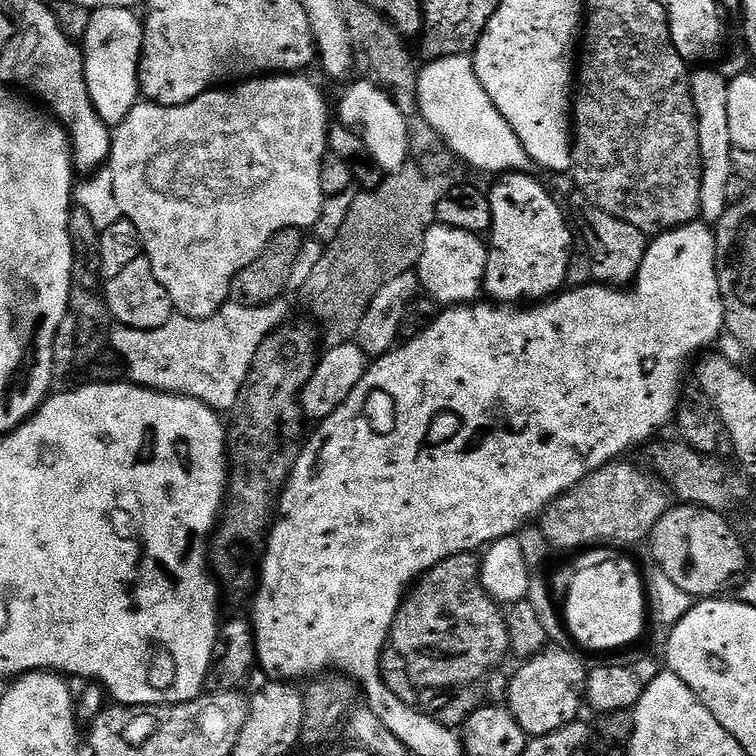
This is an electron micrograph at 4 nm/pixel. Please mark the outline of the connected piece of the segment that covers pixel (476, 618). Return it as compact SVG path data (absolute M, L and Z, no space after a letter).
M472 554L451 556L425 572L405 595L392 623L390 644L398 650L398 654L402 654L402 658L406 658L406 670L410 670L410 678L416 683L417 689L455 690L463 688L465 684L472 684L475 680L483 680L499 665L496 663L503 656L509 655L504 617L501 605L482 586L477 557Z

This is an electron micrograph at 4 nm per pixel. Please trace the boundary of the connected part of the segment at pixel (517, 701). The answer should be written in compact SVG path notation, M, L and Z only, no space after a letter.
M545 647L543 652L532 656L529 660L523 661L519 665L520 669L516 673L511 673L508 682L508 698L506 707L512 711L514 718L518 718L518 726L529 736L545 736L562 726L573 723L576 716L586 704L586 685L588 683L589 669L584 668L584 664L568 648Z

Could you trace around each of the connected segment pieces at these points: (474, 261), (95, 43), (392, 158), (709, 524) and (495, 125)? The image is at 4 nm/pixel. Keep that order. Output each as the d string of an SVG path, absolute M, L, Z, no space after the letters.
M435 223L422 242L418 265L421 289L440 306L467 306L481 295L488 261L488 248L475 232Z
M98 8L92 12L90 26L82 41L84 73L94 110L110 126L120 124L141 99L140 51L144 45L141 17L131 8Z
M363 78L357 81L345 92L340 102L339 121L360 131L367 149L370 150L381 171L399 172L407 165L410 158L406 116L398 110L397 104L381 88Z
M683 502L673 503L658 518L658 522L652 530L650 545L652 544L652 556L655 567L660 568L688 596L693 598L712 598L724 588L724 583L731 576L736 576L743 570L744 564L749 563L748 553L744 550L743 539L728 525L729 517L722 512L715 512L709 508L699 508L697 504L686 504Z
M471 55L451 56L425 63L416 78L416 103L420 105L420 115L425 122L442 137L453 155L459 159L461 156L470 167L477 168L480 172L496 172L495 174L528 172L533 167L518 134L514 134L510 122L502 118L498 106L490 102L490 94L486 94L482 82L478 82L476 66Z

